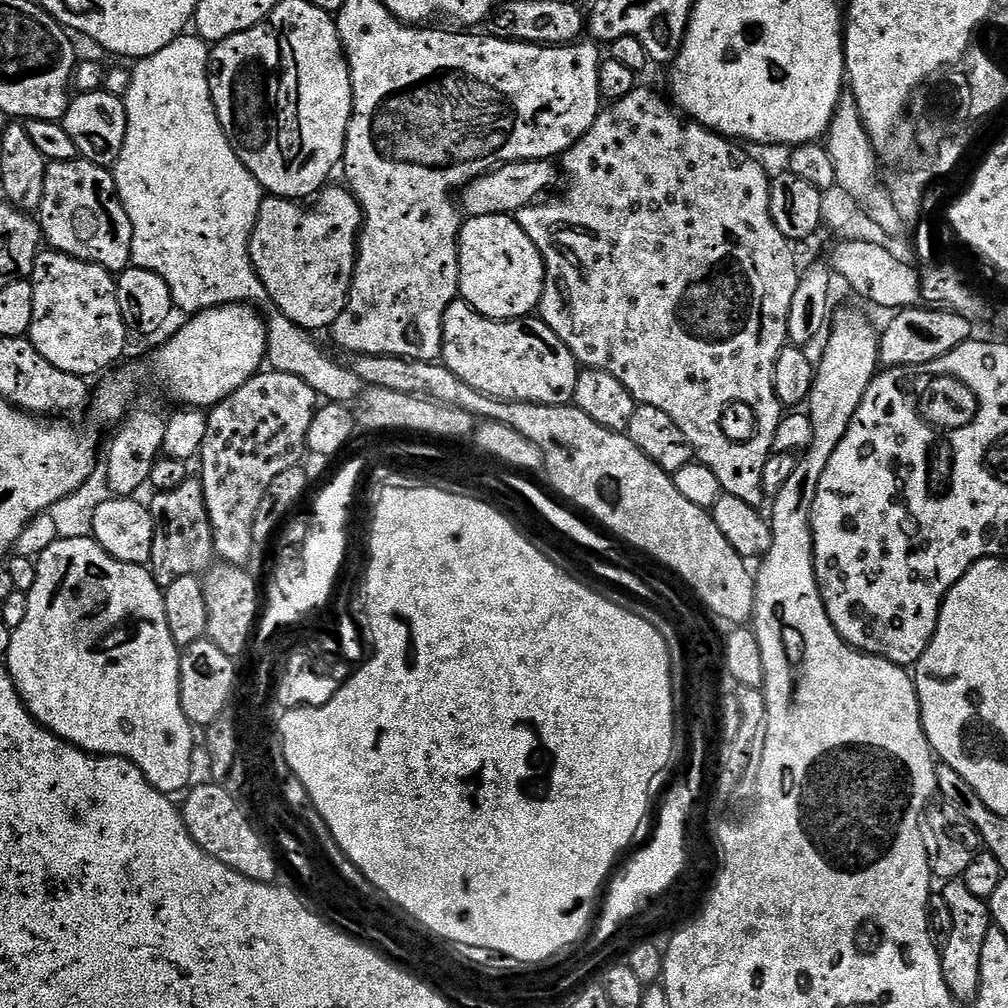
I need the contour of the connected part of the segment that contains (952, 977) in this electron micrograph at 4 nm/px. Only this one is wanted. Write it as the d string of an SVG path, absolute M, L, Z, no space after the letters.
M963 879L949 880L943 885L942 895L946 906L950 906L950 918L954 918L954 930L950 930L950 942L940 953L942 974L946 978L946 986L957 1001L971 1001L980 985L982 970L982 942L986 942L986 934L994 927L989 901L977 898L964 885Z

